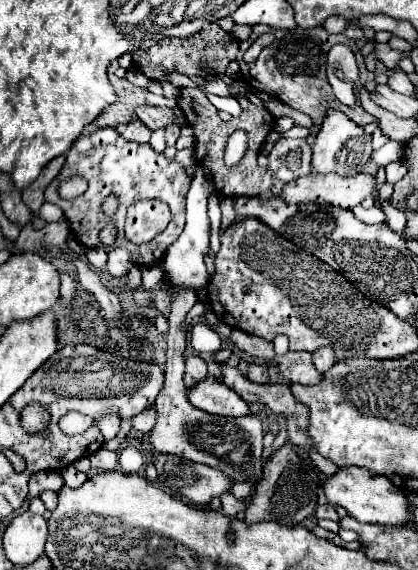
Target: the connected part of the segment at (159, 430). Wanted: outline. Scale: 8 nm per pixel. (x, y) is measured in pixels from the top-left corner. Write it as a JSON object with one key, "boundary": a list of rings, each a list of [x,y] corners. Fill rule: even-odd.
{"boundary":[[[161,278],[161,290],[171,296],[171,314],[169,314],[169,332],[167,340],[167,362],[165,362],[165,384],[159,392],[157,406],[157,424],[151,430],[151,446],[159,454],[173,454],[179,458],[187,458],[191,462],[203,462],[211,468],[223,470],[233,482],[259,482],[263,474],[263,424],[257,416],[243,418],[223,418],[207,414],[195,408],[187,398],[187,388],[183,384],[185,374],[185,350],[187,350],[187,328],[185,316],[199,300],[197,292],[191,288],[173,288],[167,278]]]}

